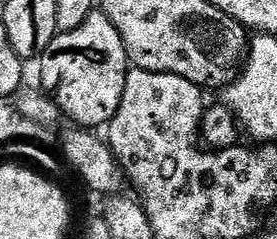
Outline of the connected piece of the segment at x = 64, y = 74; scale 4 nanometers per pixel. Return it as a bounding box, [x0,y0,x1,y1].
[44,27,130,131]

